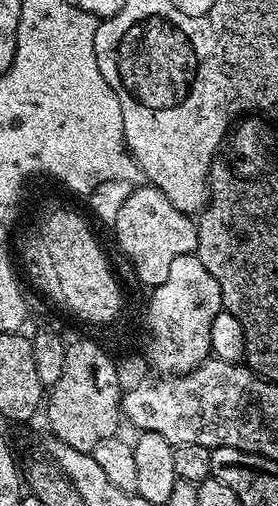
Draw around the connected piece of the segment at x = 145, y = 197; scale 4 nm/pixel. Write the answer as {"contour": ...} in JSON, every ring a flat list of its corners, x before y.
{"contour":[[152,185,134,186,130,195,119,208,111,231,117,238,117,247,129,258,137,279,146,289,163,285,171,264,178,257,192,255,197,249,197,225,190,216,184,215,159,188]]}

